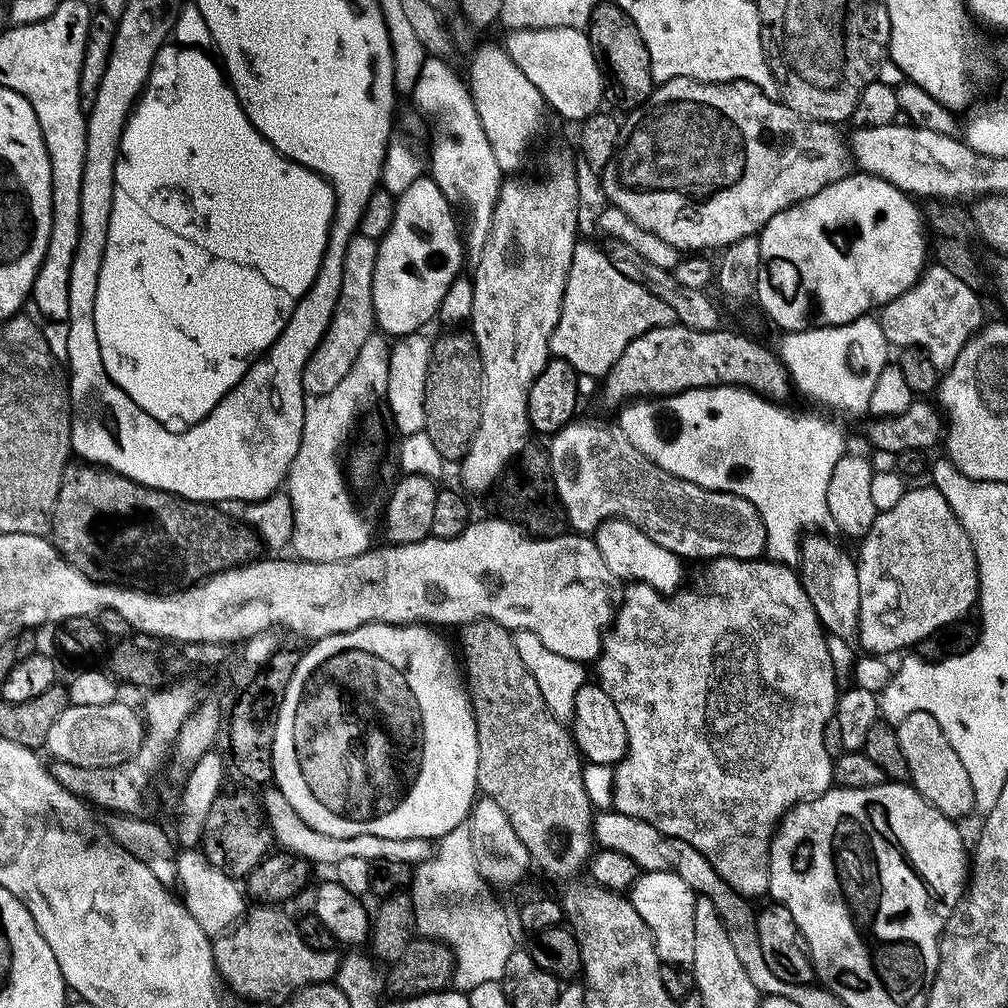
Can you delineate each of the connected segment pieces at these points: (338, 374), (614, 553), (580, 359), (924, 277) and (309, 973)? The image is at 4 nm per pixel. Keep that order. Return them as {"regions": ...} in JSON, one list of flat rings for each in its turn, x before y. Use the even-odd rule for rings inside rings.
{"regions":[[[359,234,353,236,349,244,343,245,344,269,338,272,340,293,332,311,332,321,302,370,302,386,308,396,326,394,329,390,334,390,334,386,338,386,338,382,342,382,342,378,349,374,366,338,377,331,372,289,377,247,377,241]],[[619,518,603,520,596,527,594,539,598,546,598,554,602,554,606,566,617,581,649,584,654,590,665,594,671,594,681,587,680,579,684,576,684,568,680,565,683,564,681,557,658,546,654,538,638,530,638,526,634,526,629,520]],[[580,242,570,258,562,310,558,326,552,331,550,352,553,357,568,362,581,377,602,378,638,334,675,320,674,310,652,293,647,284,629,277,598,245]],[[925,267,910,290,879,309,882,334,886,334,889,345,896,347,897,344,897,349,923,348,936,368,946,370,956,361,965,344,985,327,984,308,976,296,979,296,977,289,966,286,962,278,954,278,950,270]],[[280,906,249,907,246,918,241,919,236,927,223,936,215,937,212,953,216,959,216,970,229,993,232,991,234,995,253,1000,256,1004,287,1005,297,991,308,984,335,981,341,953,314,950,284,911]]]}

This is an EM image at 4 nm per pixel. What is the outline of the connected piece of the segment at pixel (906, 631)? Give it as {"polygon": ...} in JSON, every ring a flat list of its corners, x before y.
{"polygon":[[909,487,890,510,877,515,874,526,859,541,860,554,856,560,859,593,861,594,858,644,868,654,887,654,899,648,913,646,940,628,955,625,978,604,980,571,974,546,962,522,950,510,950,502,942,498,939,488]]}

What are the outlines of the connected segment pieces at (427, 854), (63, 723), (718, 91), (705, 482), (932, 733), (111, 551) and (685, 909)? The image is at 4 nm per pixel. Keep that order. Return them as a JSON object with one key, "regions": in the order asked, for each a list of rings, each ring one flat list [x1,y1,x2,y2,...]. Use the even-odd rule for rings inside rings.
{"regions":[[[268,786,263,789,263,792,262,807,268,828,272,831,273,841,283,851,298,854,313,866,319,866,319,864,334,866,346,858,366,858,373,862,389,860,417,866,433,857,433,841,422,838,378,838,374,834,358,834,354,838,334,838,330,834,322,834,322,830,314,830,314,826,306,826,306,822,302,822,298,810,290,806,290,801,286,798,286,794,282,794,280,788]],[[113,702,106,706,78,706,72,704,50,726,50,734,46,745,46,752,52,755,53,761,61,760,74,766,86,766,87,768,106,768,109,765,121,764,129,760,131,756,138,754,138,750,144,741,144,722,139,711,136,712,128,704]],[[673,76,665,79,661,86,653,87,651,94,643,104,633,107,632,133,619,145,615,153,614,163,611,165,612,189,608,196,610,204,622,209,643,230,652,231,663,242,679,250,704,250,700,248,716,248,722,250,727,244,738,242,744,236,755,236,782,210,799,204,808,196,818,194,827,184,833,184,850,172,850,148,840,137,840,128,825,124,823,120,805,120,794,110,790,110,787,104,779,99,768,97,769,93,757,84,751,84,748,80,734,80,727,84,691,80,689,76]],[[691,388,690,393,692,396,679,392,680,400,673,396,667,401,677,424,672,437,660,433,656,425,656,408,652,405,655,403,652,402,632,402,621,407,618,427,643,456,662,466,662,470,678,478,686,478,686,482,694,482,706,490,733,492,752,502,765,524,767,559,778,564,799,565,801,539,806,530,815,529,819,520,828,520,826,486,830,486,830,474,838,458,846,452,843,430,820,416,799,416,796,412,787,412,784,406,765,399,749,388]],[[915,712,907,716,901,724,895,725,895,729,898,734,898,746,902,746,902,754,906,754,906,766,910,766,910,783,922,794,922,798,926,798,926,802,953,818,961,818,960,816,966,815,968,811,973,811,976,803,974,790,970,786,970,774,966,774,966,766,962,766,958,754,954,754,954,746,950,746,946,734,942,734,942,726,938,726,938,722,934,722,930,714]],[[72,462,64,469,62,486,58,490,58,502,55,510,52,511,50,521,50,539,67,564,74,565,79,572,86,574,92,580,100,583,117,583,121,586,135,585,140,590,179,590,189,584,198,584,201,580,207,580,215,572,224,572,228,568,238,568,242,564,250,564,261,555,262,545,259,536,247,524,239,519,231,520,230,517,223,516,216,508,219,507,208,502,185,500,184,497,175,496,174,493,161,488,151,488,145,484,139,484,122,474,113,472,110,468,102,468,87,462]],[[644,872,630,889,634,910,642,914,642,922,654,938,656,953,668,966,688,966,694,958,694,910,697,895,678,874,669,872]]]}

